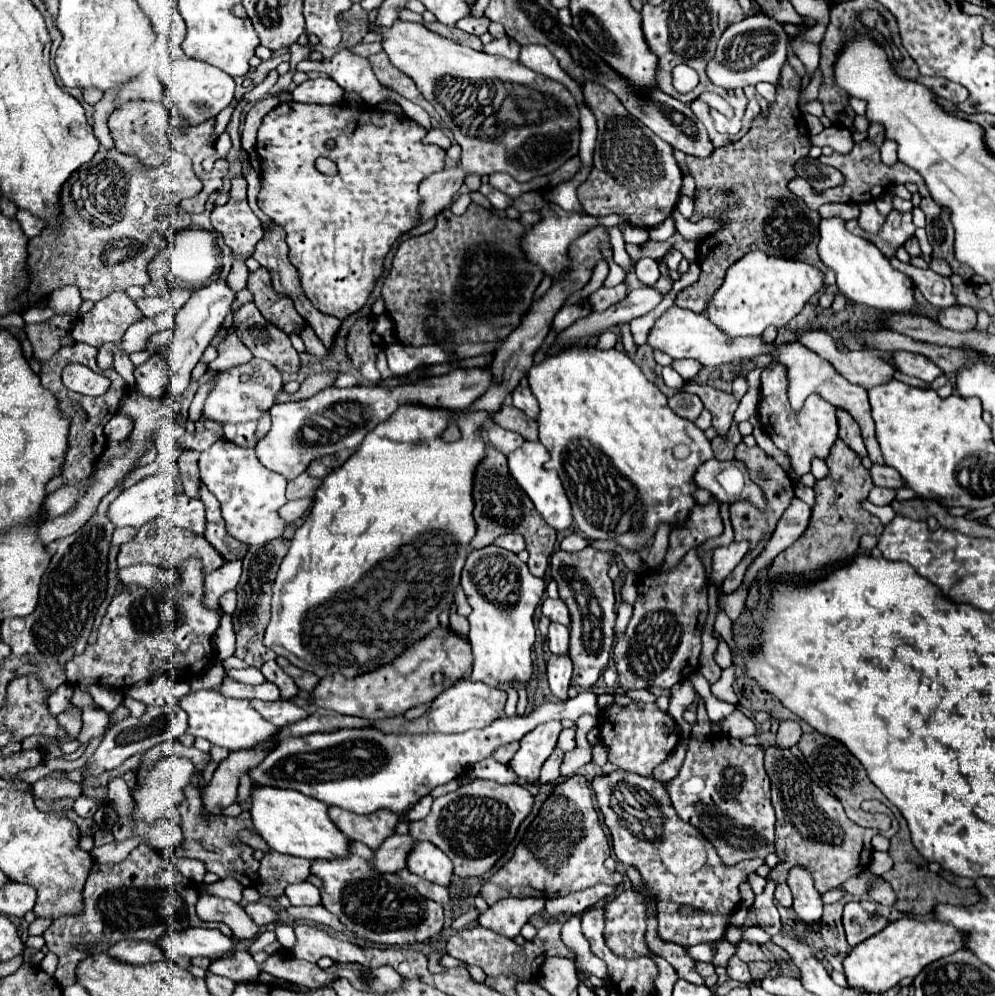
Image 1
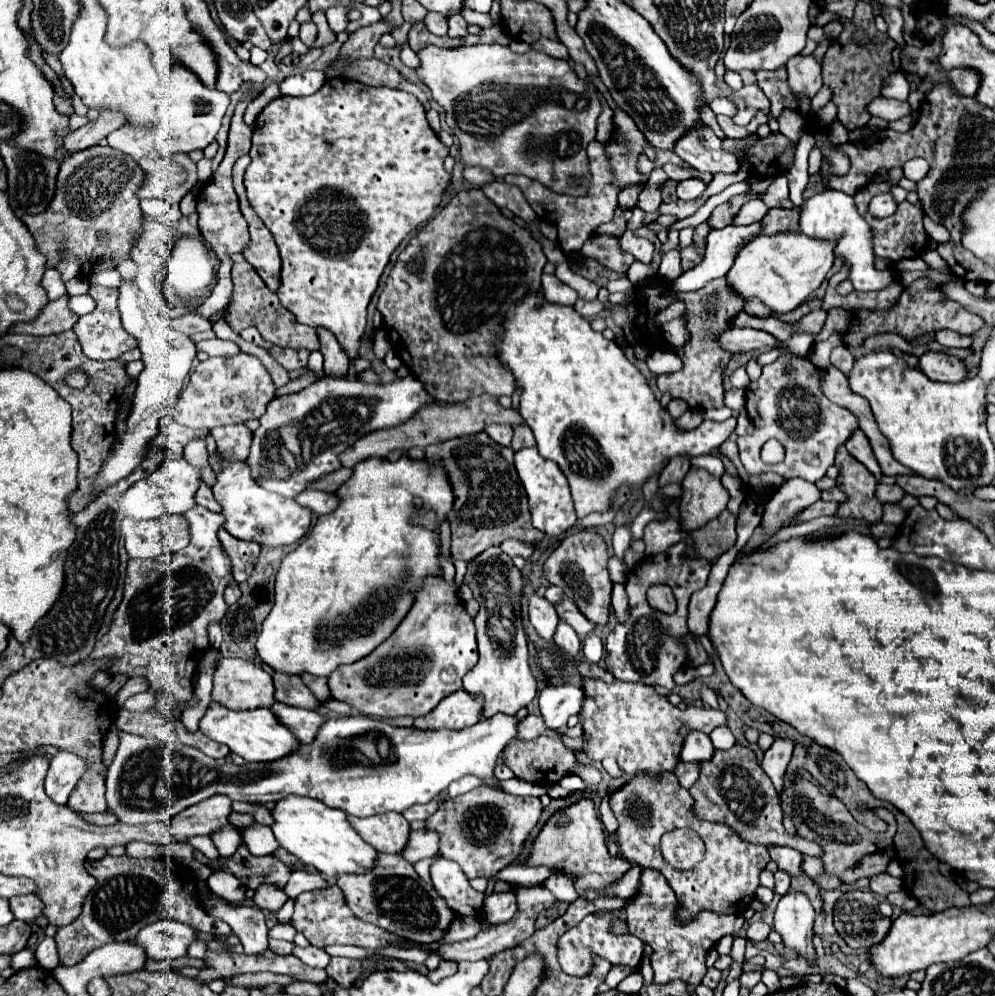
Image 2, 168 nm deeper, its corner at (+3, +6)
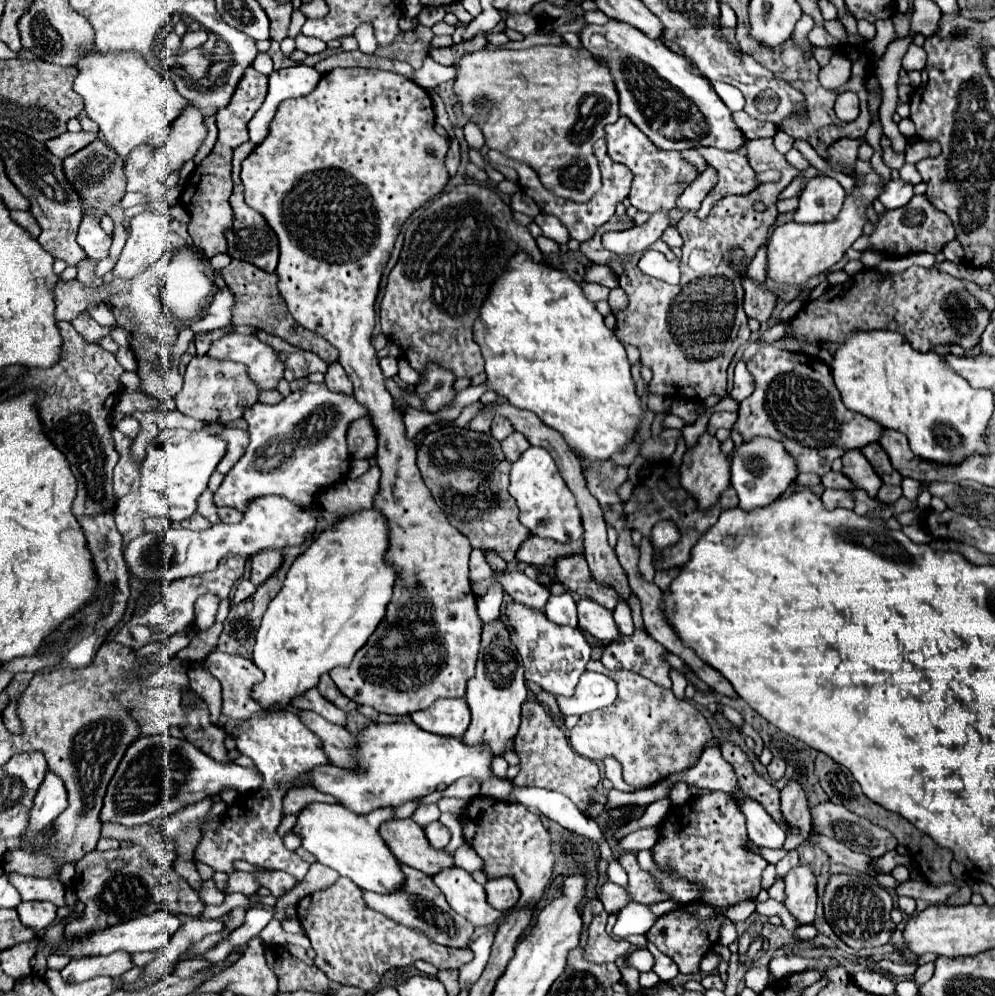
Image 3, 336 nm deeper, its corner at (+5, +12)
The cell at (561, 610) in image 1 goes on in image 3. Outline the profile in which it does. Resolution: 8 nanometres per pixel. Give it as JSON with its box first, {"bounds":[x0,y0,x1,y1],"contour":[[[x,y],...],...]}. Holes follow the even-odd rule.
{"bounds":[577,598,621,644],"contour":[[[581,598],[577,602],[577,610],[579,610],[579,628],[587,630],[589,634],[593,634],[597,640],[605,644],[613,644],[621,640],[621,632],[613,620],[611,610],[587,598]]]}

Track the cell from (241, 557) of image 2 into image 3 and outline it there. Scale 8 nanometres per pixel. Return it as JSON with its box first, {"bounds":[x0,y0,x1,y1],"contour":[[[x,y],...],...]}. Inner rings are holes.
{"bounds":[251,550,283,586],"contour":[[[265,550],[251,558],[251,582],[255,586],[263,584],[263,580],[269,580],[283,564],[283,552],[281,550]]]}

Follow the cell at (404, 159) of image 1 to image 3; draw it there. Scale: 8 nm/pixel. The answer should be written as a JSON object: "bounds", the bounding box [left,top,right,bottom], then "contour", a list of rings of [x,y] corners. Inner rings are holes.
{"bounds":[241,68,483,716],"contour":[[[335,68],[321,78],[311,94],[285,100],[279,106],[267,138],[243,160],[241,170],[245,202],[257,212],[263,212],[279,238],[277,286],[289,312],[303,328],[317,332],[339,350],[339,364],[355,386],[355,400],[367,408],[377,432],[375,458],[381,468],[381,486],[373,506],[385,516],[389,526],[385,560],[397,570],[395,592],[379,628],[355,654],[353,662],[333,668],[329,676],[353,702],[399,716],[425,710],[439,698],[463,698],[467,680],[475,674],[483,632],[469,582],[469,552],[473,548],[449,524],[423,484],[415,464],[417,444],[405,434],[403,416],[397,412],[393,396],[385,388],[377,350],[371,344],[375,324],[373,304],[399,228],[427,200],[437,198],[449,182],[445,168],[449,138],[439,136],[433,126],[433,102],[413,80],[383,70]]]}

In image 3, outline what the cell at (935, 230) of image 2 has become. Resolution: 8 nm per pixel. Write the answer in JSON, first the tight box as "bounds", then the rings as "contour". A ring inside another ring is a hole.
{"bounds":[943,240,963,262],"contour":[[[953,240],[947,244],[947,248],[943,250],[945,258],[951,260],[951,262],[961,262],[963,260],[963,248],[959,246],[959,240]]]}

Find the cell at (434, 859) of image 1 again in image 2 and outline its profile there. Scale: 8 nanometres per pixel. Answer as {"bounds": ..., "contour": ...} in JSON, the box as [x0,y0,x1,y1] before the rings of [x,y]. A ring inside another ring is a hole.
{"bounds":[431,854,483,916],"contour":[[[437,854],[431,862],[431,880],[435,890],[447,898],[447,904],[459,916],[479,916],[483,906],[483,892],[471,888],[467,876],[457,862]]]}

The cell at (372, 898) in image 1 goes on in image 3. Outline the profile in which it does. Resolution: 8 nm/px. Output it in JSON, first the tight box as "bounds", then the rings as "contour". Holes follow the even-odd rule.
{"bounds":[363,866,475,948],"contour":[[[403,866],[403,872],[407,874],[407,882],[405,886],[397,892],[397,894],[373,894],[373,892],[363,892],[365,896],[365,902],[385,914],[387,918],[399,922],[399,924],[405,924],[421,934],[425,934],[429,940],[441,944],[441,946],[451,946],[451,948],[467,948],[471,938],[473,938],[473,932],[475,932],[475,926],[471,926],[471,922],[467,922],[467,918],[459,916],[445,900],[443,892],[435,886],[433,878],[429,878],[427,874],[415,870],[415,868],[409,868],[409,866]]]}

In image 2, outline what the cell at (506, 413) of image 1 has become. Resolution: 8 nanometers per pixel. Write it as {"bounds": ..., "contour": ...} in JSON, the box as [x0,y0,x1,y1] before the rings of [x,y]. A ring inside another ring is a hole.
{"bounds":[511,424,535,450],"contour":[[[517,424],[517,426],[513,426],[513,430],[515,430],[513,444],[511,444],[513,450],[519,450],[519,448],[523,448],[523,446],[535,446],[533,432],[529,430],[527,424]]]}

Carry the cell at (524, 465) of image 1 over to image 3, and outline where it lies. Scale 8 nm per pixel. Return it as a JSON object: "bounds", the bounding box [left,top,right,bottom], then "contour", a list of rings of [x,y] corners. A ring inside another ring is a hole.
{"bounds":[509,446,583,542],"contour":[[[531,446],[527,448],[511,468],[511,482],[509,494],[515,498],[519,508],[519,520],[533,536],[551,538],[555,542],[573,542],[583,536],[581,512],[577,508],[573,492],[567,488],[565,480],[561,478],[555,460],[549,456],[547,450]]]}

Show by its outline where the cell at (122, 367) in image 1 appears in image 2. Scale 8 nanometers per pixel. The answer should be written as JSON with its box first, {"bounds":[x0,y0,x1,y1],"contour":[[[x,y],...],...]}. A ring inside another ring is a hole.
{"bounds":[73,286,137,360],"contour":[[[91,286],[89,296],[93,296],[97,306],[91,314],[87,314],[83,320],[79,320],[73,328],[73,332],[77,334],[77,338],[83,346],[85,356],[89,356],[93,360],[109,360],[109,358],[119,358],[123,352],[137,348],[137,340],[131,334],[127,334],[125,328],[121,326],[121,314],[117,308],[119,292],[113,288],[105,288],[105,286]]]}

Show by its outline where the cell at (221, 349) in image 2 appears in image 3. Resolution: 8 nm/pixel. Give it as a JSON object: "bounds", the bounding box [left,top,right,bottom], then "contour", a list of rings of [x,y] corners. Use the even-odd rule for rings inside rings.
{"bounds":[207,332,285,390],"contour":[[[237,332],[227,334],[213,342],[207,354],[217,360],[233,360],[245,364],[247,374],[259,390],[275,390],[283,378],[285,366],[277,352],[257,336],[243,336]]]}

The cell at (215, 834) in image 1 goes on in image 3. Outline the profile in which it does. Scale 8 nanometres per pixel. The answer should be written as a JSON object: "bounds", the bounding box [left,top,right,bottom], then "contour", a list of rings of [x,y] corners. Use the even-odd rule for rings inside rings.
{"bounds":[255,872,299,896],"contour":[[[265,872],[265,874],[255,874],[257,876],[257,880],[265,886],[265,888],[269,888],[271,890],[271,894],[273,896],[281,896],[281,894],[285,894],[285,892],[289,892],[291,888],[295,888],[299,882],[291,876],[291,874],[287,874],[287,872]]]}

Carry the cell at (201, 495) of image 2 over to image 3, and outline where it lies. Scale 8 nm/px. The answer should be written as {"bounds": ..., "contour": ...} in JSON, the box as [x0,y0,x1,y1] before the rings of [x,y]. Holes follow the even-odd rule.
{"bounds":[219,508,243,524],"contour":[[[219,508],[219,518],[221,518],[221,522],[235,524],[235,522],[243,520],[243,514],[239,510],[233,510],[233,508]]]}

